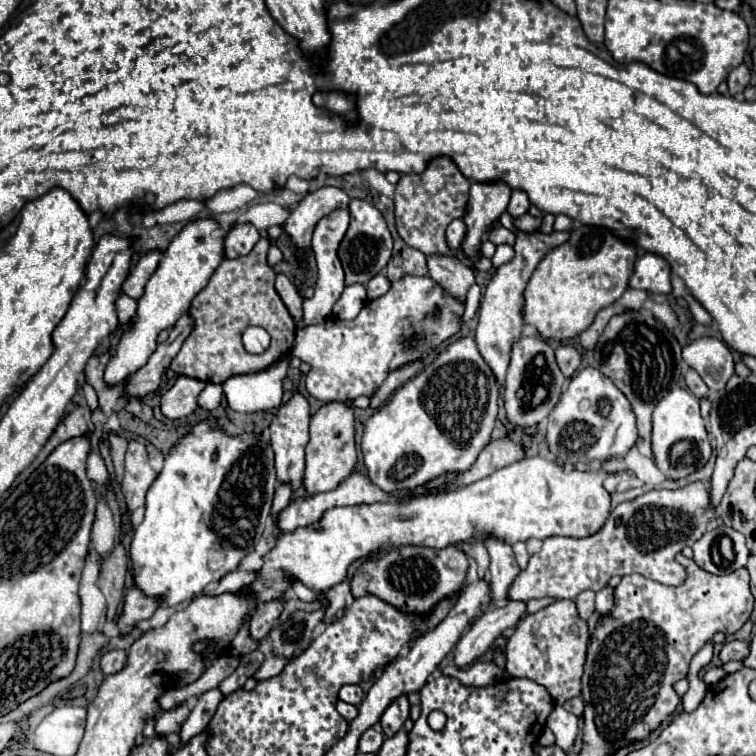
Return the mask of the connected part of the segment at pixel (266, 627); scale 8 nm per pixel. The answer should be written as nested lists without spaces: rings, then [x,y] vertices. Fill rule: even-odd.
[[[281,601],[259,603],[259,605],[257,605],[257,611],[255,611],[255,615],[251,617],[251,623],[249,623],[251,639],[261,639],[261,637],[265,637],[265,635],[271,631],[271,627],[275,625],[275,621],[279,619],[281,611],[283,611]]]

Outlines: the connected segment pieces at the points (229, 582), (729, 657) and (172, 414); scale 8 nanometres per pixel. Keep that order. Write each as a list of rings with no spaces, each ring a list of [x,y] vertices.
[[[233,571],[229,575],[225,575],[219,583],[211,583],[205,587],[207,595],[219,595],[219,593],[235,593],[241,591],[243,587],[247,587],[251,581],[255,581],[255,573],[253,571]]]
[[[729,641],[729,643],[723,643],[723,649],[719,651],[719,657],[723,663],[727,661],[743,661],[743,653],[747,653],[747,643],[745,641]]]
[[[184,375],[176,378],[175,385],[161,395],[161,413],[167,419],[181,419],[197,409],[197,397],[207,383]]]

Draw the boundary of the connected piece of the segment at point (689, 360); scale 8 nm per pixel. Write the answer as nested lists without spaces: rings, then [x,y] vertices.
[[[713,337],[693,339],[683,347],[685,363],[695,369],[709,389],[719,391],[731,379],[733,371],[733,355],[729,347]]]

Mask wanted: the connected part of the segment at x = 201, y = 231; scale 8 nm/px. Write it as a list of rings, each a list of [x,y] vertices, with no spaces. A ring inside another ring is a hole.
[[[195,219],[187,223],[183,231],[163,251],[157,271],[151,275],[141,299],[137,301],[137,313],[131,327],[125,329],[117,343],[115,355],[105,365],[103,381],[107,387],[123,383],[129,375],[133,375],[147,363],[147,359],[157,347],[157,335],[163,329],[173,327],[179,321],[179,317],[187,313],[193,297],[209,283],[213,271],[219,267],[225,255],[223,237],[213,237],[215,229],[219,229],[219,223],[215,219]]]

